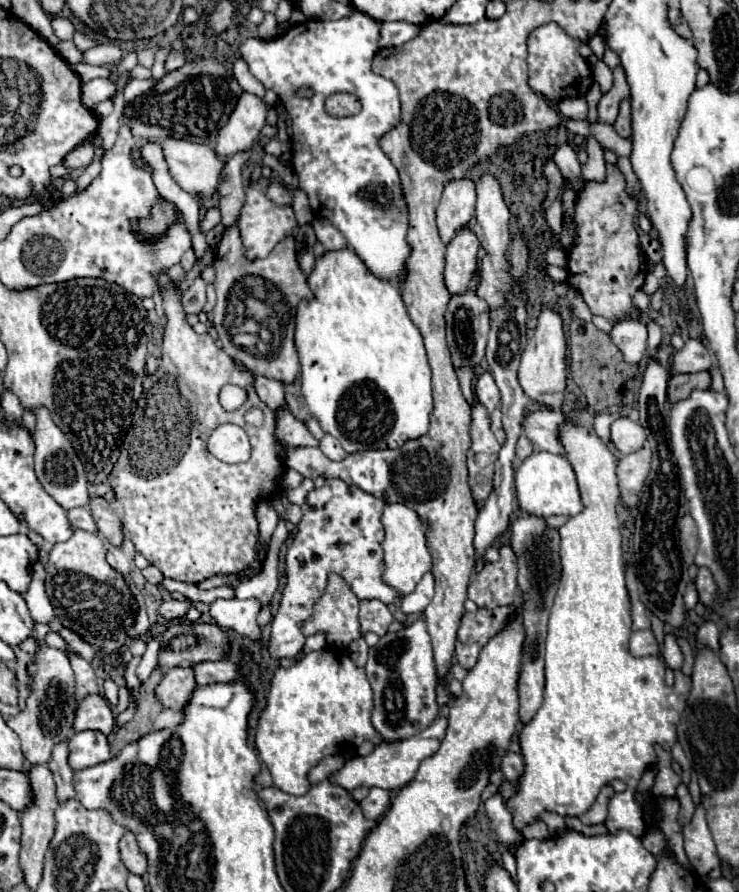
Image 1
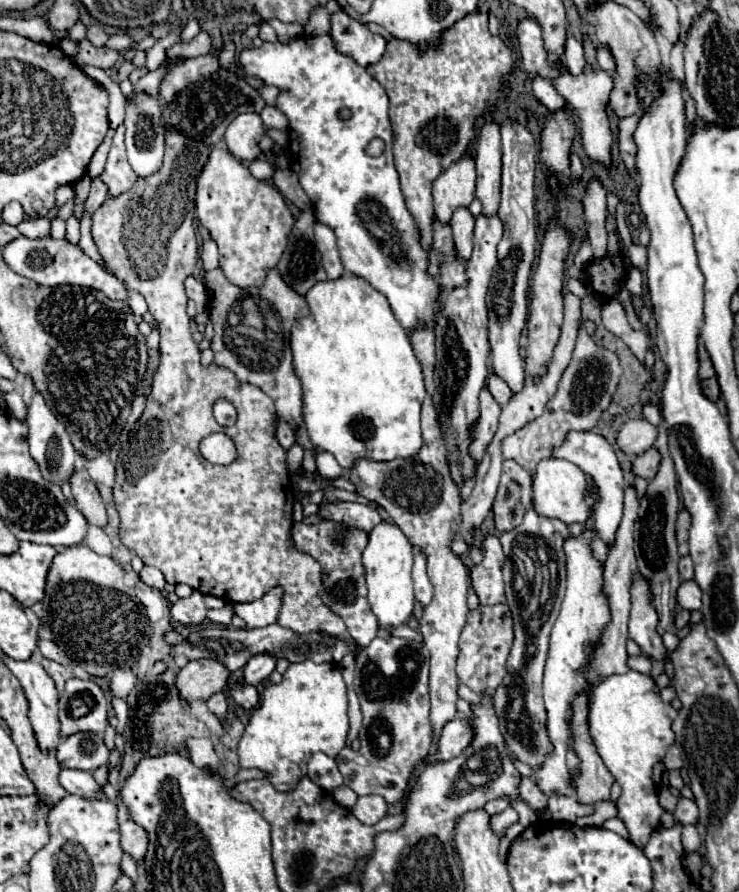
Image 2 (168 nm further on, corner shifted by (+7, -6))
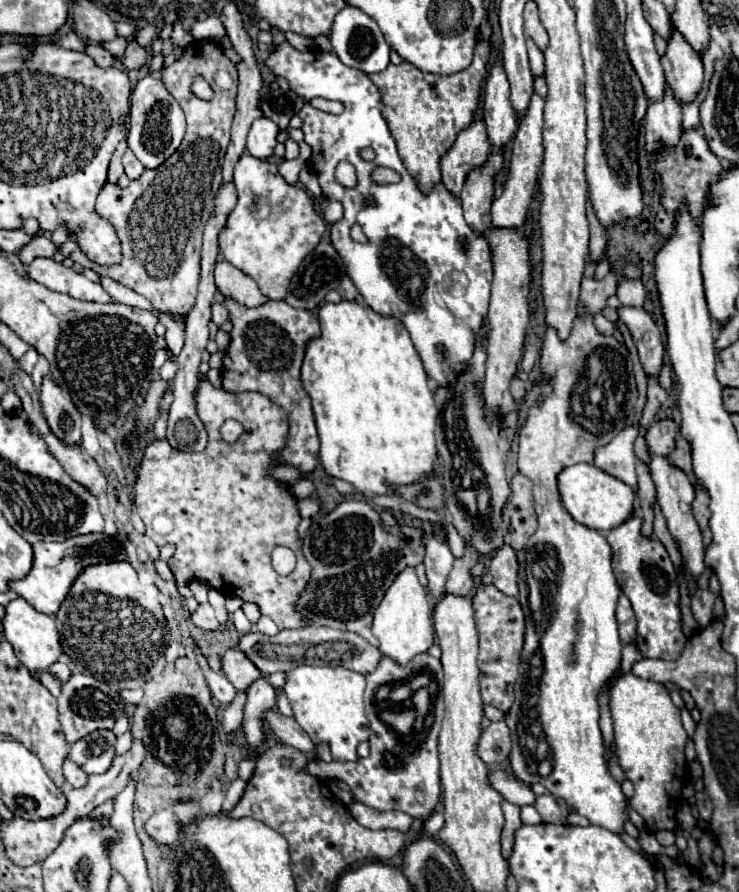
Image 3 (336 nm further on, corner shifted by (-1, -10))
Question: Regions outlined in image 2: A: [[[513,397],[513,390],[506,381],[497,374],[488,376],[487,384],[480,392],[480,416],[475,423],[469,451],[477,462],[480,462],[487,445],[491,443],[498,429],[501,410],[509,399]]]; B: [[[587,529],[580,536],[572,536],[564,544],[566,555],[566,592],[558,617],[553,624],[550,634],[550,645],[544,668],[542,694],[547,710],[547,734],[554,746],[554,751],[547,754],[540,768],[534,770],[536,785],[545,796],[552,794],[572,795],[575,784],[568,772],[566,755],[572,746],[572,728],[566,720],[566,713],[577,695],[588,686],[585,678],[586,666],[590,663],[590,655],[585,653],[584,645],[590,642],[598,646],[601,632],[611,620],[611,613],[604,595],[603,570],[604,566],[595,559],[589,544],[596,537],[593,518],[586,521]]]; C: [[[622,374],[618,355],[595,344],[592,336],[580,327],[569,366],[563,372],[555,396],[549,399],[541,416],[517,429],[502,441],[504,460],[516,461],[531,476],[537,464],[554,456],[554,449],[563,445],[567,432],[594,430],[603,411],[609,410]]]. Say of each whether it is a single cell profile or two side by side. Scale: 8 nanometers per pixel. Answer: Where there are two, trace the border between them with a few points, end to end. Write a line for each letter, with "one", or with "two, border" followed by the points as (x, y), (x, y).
A: two, border (486, 385), (491, 396), (502, 407)
B: one
C: one

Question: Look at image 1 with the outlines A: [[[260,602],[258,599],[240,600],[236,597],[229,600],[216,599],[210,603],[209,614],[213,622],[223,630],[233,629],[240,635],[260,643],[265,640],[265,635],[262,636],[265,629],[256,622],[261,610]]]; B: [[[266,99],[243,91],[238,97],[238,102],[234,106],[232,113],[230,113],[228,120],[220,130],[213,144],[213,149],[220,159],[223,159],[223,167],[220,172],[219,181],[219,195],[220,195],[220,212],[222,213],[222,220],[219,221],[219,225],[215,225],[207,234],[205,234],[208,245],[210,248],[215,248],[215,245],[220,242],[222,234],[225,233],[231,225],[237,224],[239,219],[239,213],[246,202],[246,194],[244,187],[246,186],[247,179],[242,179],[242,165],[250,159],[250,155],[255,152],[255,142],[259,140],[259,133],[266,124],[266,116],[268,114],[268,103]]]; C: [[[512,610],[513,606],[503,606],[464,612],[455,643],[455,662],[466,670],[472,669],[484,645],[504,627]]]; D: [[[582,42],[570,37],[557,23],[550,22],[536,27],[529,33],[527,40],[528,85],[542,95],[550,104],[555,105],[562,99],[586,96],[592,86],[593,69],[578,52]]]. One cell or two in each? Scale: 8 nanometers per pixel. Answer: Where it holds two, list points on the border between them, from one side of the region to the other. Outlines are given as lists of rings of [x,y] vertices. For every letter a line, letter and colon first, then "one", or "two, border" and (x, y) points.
A: one
B: two, border (253, 148), (246, 148), (243, 151), (227, 156), (223, 160)
C: one
D: one

